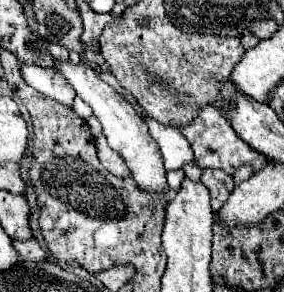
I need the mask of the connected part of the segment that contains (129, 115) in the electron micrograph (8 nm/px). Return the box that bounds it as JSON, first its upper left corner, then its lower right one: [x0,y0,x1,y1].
[57,62,171,196]

